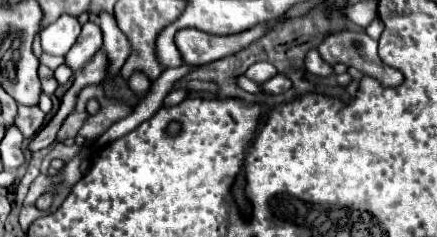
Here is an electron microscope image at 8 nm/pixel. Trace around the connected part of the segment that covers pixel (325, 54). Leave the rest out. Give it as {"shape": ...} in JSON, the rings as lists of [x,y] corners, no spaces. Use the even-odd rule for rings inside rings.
{"shape":[[[342,30],[330,34],[320,44],[320,54],[328,64],[342,62],[346,66],[358,68],[362,74],[374,76],[382,82],[382,86],[398,86],[404,76],[400,70],[386,66],[376,52],[376,40],[372,40],[366,32]]]}

